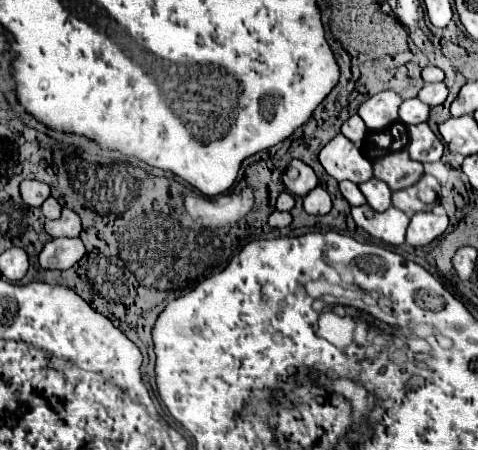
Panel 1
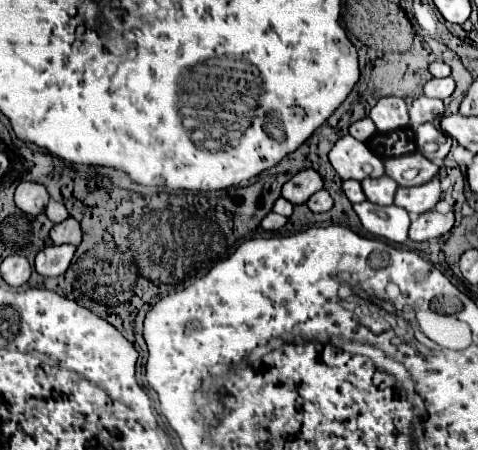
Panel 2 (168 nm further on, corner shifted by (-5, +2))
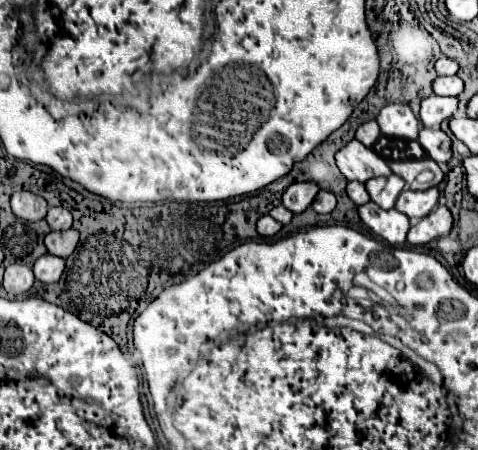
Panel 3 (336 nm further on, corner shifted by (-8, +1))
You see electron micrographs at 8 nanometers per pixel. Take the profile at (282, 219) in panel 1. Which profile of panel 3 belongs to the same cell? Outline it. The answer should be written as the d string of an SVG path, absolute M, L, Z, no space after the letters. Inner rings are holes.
M262 216L258 220L258 234L262 234L262 236L274 236L276 232L280 232L280 228L282 228L282 224L278 220L274 220L272 216Z

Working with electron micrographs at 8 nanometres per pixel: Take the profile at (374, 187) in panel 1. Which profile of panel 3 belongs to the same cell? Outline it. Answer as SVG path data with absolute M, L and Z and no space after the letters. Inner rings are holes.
M390 174L388 178L372 178L366 182L366 190L372 198L372 202L376 202L380 208L392 208L398 194L404 188L404 180L396 174Z

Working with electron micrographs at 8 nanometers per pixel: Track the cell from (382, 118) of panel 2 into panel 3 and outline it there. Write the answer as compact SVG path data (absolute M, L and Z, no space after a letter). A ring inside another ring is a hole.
M388 104L380 110L376 116L376 122L386 136L400 136L400 138L410 138L416 140L420 126L418 118L406 104Z

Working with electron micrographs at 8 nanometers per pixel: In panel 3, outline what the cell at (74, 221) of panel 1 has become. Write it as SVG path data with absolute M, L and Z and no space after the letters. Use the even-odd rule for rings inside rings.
M68 228L64 232L50 232L44 238L48 252L62 258L68 258L76 250L78 240L80 240L80 232L76 228Z

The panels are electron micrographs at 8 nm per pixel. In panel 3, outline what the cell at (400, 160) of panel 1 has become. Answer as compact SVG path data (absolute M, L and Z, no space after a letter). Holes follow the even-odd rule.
M430 158L392 162L390 168L394 174L404 178L406 186L412 190L426 190L426 188L438 186L444 178L444 172L440 170L440 166Z

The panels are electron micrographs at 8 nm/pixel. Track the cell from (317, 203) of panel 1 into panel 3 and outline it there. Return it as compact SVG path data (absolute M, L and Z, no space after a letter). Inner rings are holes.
M320 190L318 196L314 198L312 202L312 208L318 212L318 214L326 214L326 212L332 212L336 208L336 196L332 192L326 192L326 190Z

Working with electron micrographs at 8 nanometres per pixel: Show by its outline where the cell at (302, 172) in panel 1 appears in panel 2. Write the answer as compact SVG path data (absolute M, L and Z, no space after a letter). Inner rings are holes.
M303 169L283 185L281 195L293 205L301 205L301 203L309 201L309 197L313 193L317 193L321 187L323 187L321 175L313 169Z

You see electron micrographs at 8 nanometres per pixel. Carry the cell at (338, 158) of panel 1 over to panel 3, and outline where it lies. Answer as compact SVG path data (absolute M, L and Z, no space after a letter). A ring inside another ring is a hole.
M356 138L336 152L336 164L346 180L366 182L376 176L390 176L390 166Z

